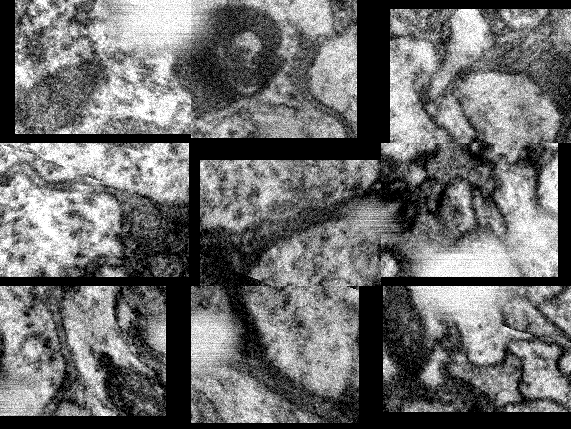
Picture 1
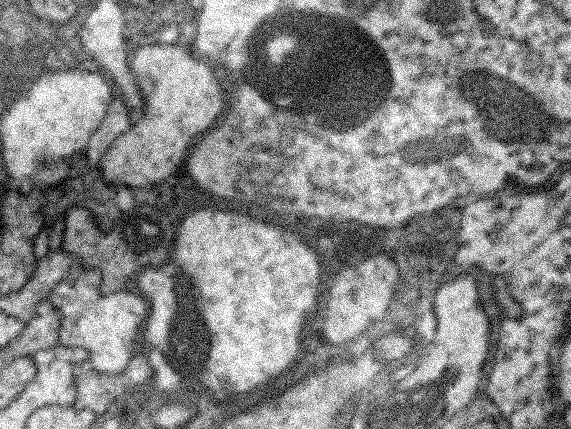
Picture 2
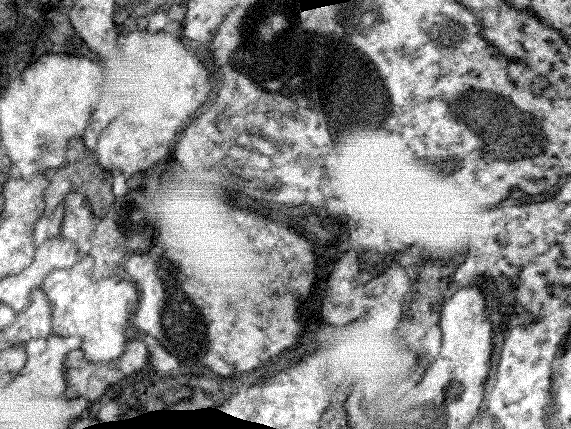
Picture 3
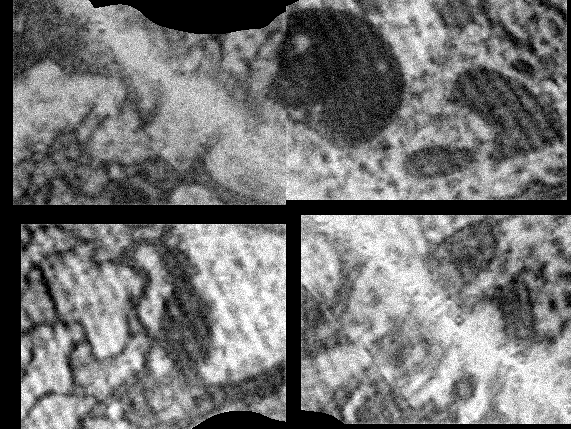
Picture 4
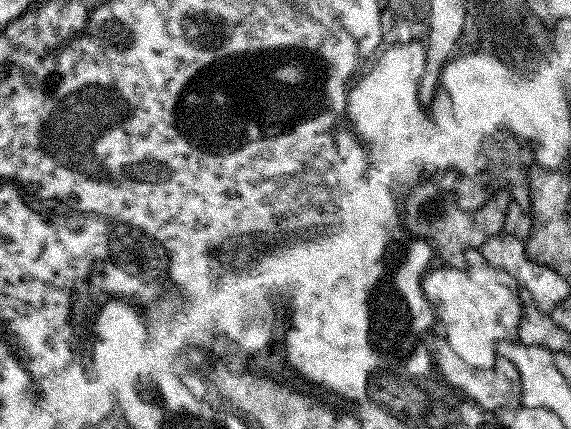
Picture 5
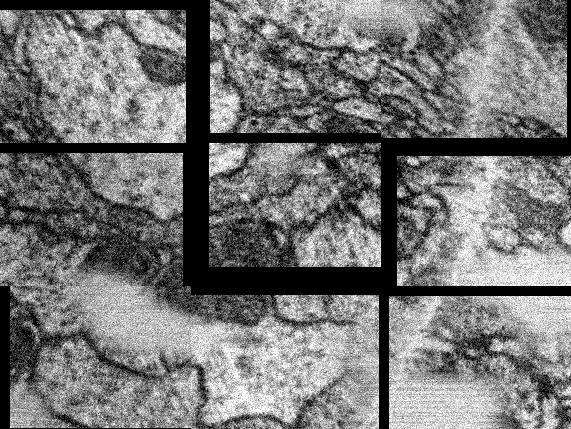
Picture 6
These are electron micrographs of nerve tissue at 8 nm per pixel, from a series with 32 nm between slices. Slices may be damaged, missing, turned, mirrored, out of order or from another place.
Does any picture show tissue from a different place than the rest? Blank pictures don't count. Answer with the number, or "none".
6

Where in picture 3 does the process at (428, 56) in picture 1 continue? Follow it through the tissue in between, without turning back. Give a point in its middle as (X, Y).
(170, 84)

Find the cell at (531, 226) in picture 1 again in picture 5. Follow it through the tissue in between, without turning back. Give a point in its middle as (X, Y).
(559, 242)

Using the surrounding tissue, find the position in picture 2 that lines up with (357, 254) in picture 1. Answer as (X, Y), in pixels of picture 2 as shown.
(201, 244)

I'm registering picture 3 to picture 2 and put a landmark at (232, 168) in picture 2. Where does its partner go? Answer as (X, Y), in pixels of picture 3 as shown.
(216, 153)

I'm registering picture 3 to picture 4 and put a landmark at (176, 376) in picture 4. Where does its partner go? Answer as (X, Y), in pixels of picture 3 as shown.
(182, 373)

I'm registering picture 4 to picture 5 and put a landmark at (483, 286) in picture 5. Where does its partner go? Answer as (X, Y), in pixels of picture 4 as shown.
(77, 272)

